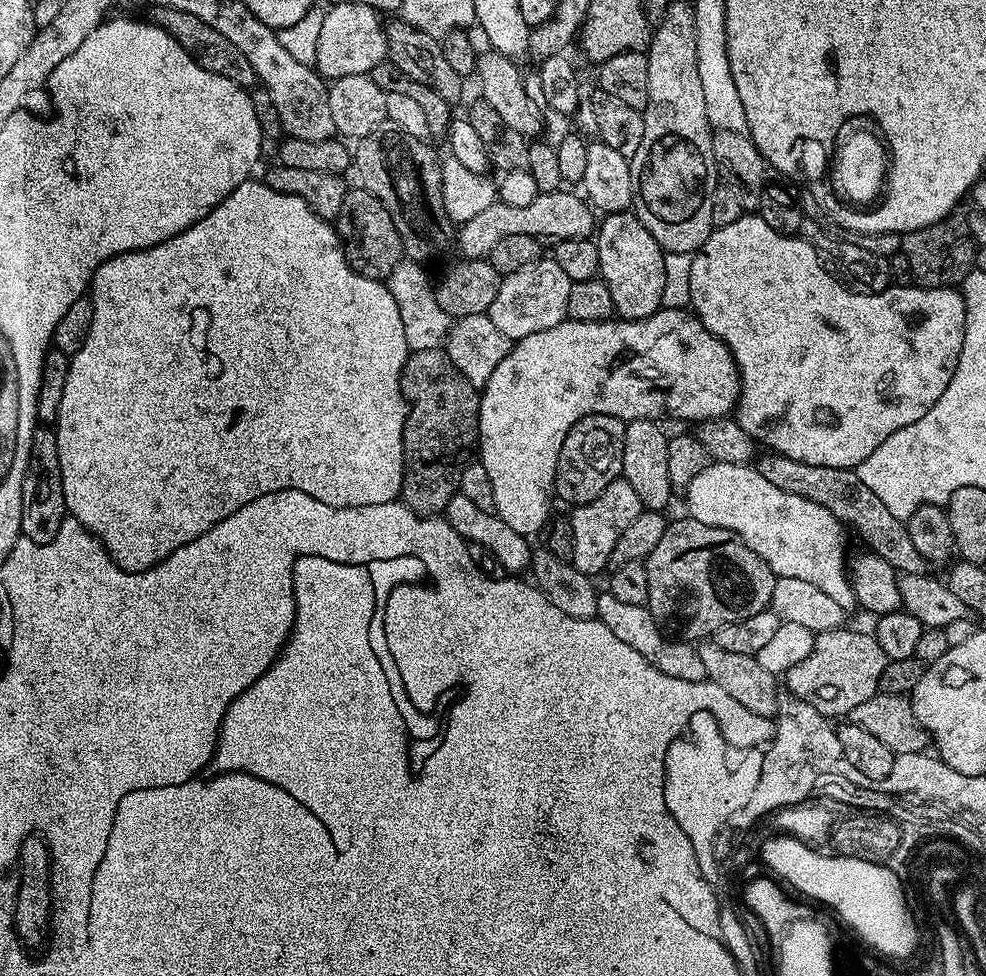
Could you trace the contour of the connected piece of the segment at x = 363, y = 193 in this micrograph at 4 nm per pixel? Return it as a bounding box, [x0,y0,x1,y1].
[334,187,406,281]

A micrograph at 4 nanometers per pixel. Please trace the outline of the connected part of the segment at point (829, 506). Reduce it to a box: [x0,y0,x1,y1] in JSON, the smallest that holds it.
[754,451,929,576]

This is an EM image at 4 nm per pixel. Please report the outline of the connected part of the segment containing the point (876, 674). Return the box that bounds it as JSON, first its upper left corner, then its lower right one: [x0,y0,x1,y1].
[783,626,889,717]

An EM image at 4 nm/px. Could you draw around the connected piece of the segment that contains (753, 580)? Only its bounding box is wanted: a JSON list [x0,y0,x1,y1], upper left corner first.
[646,518,777,642]

